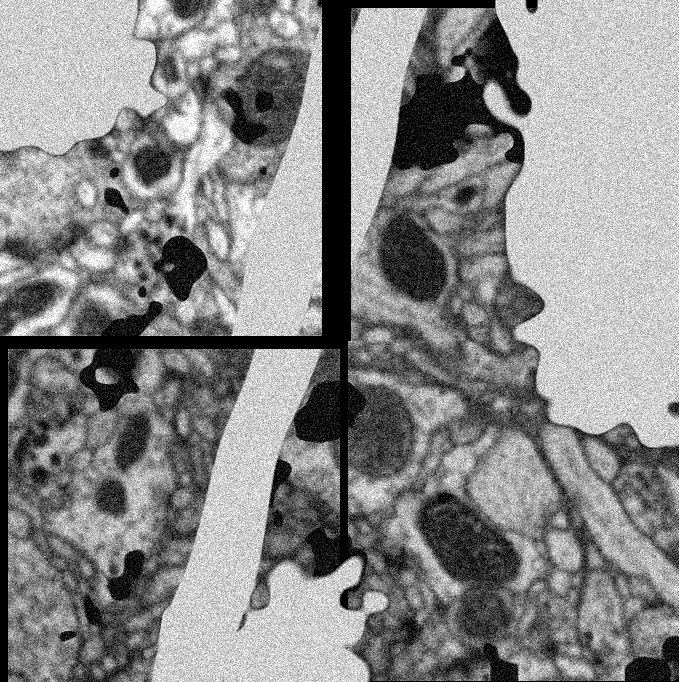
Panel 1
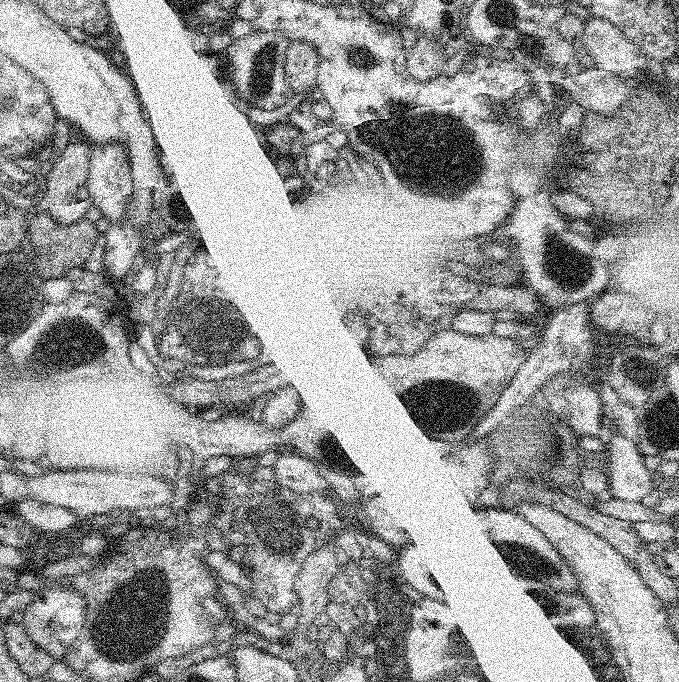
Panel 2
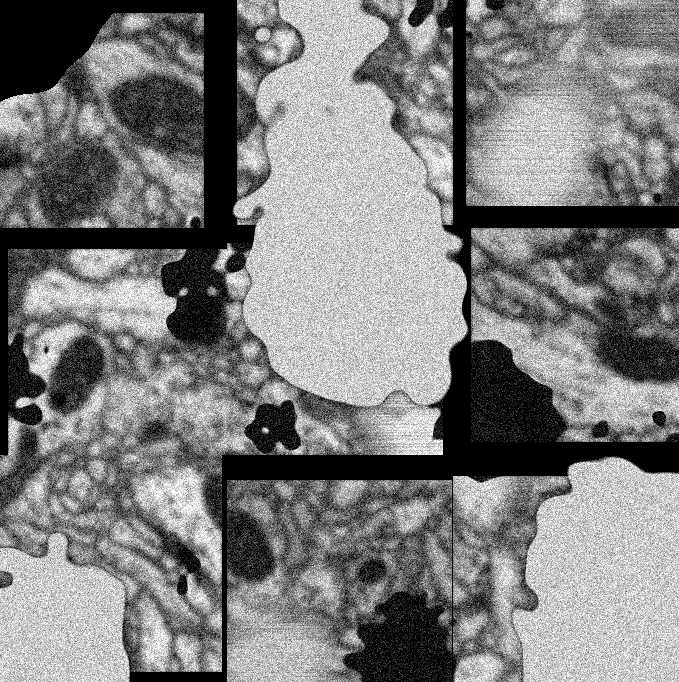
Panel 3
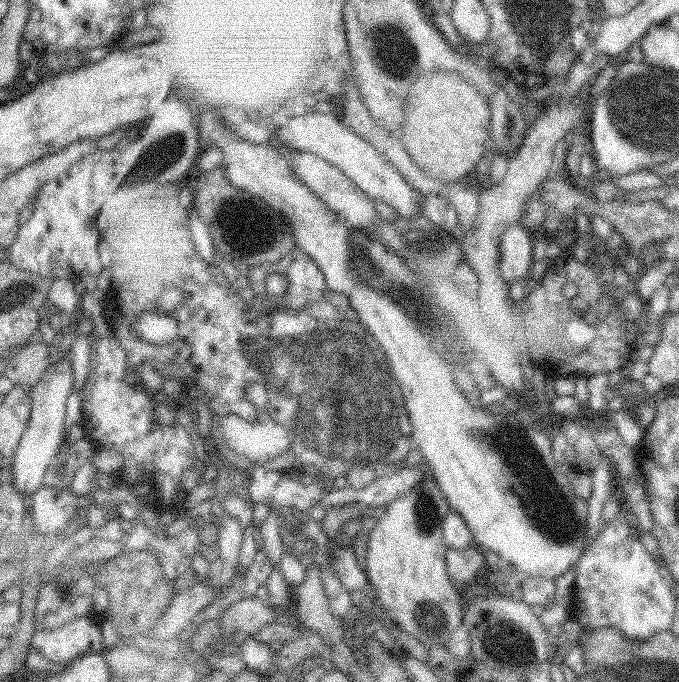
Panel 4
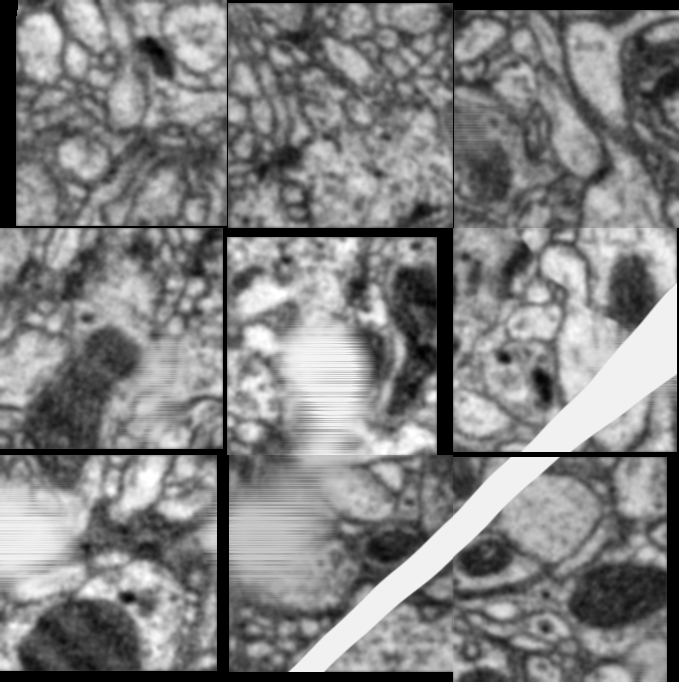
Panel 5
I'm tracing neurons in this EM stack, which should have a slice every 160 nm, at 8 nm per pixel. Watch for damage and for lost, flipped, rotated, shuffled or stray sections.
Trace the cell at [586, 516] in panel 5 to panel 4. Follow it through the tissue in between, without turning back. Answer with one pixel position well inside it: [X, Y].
[447, 128]

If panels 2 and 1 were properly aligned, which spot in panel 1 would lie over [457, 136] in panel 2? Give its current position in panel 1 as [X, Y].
[71, 326]

